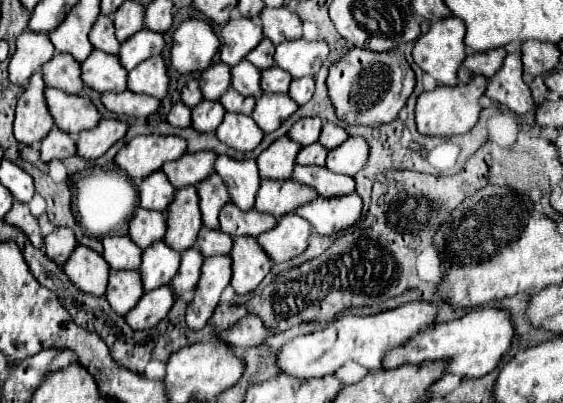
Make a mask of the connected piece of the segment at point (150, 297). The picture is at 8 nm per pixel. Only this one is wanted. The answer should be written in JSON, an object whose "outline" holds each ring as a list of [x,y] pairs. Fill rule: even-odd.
{"outline":[[[163,285],[155,291],[147,291],[139,303],[135,305],[135,309],[131,309],[125,319],[133,329],[151,329],[155,327],[173,307],[175,295],[171,285]]]}

